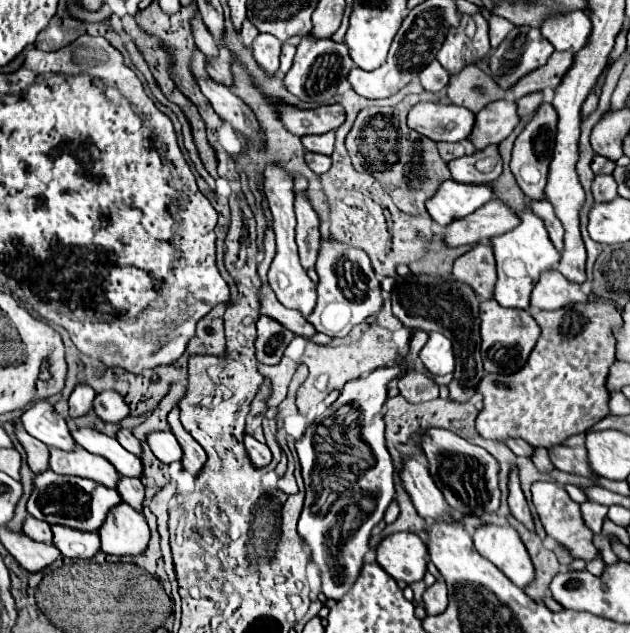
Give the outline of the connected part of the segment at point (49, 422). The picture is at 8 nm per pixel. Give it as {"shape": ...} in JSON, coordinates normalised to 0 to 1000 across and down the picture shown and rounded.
{"shape":[[[75,633],[52,637],[33,656],[33,668],[46,687],[68,697],[75,706],[90,706],[103,712],[113,712],[116,706],[122,706],[103,662],[94,652],[87,652],[84,640],[78,640]]]}

